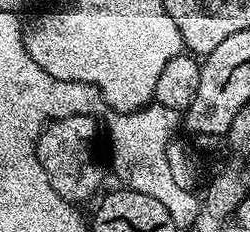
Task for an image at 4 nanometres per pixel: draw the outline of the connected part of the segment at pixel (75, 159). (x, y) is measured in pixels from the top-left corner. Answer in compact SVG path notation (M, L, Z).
M61 115L42 128L37 140L37 161L43 171L47 171L53 190L70 203L87 200L105 177L105 169L97 162L97 153L93 150L93 144L97 141L95 122L93 117Z

